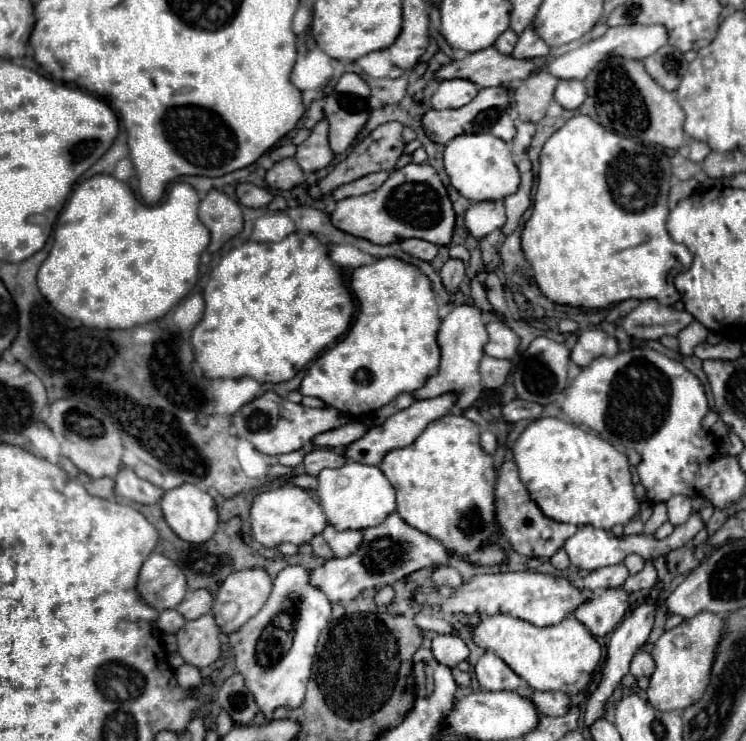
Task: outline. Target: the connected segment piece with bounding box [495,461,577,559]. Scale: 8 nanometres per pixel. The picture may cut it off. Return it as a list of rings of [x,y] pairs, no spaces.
[[[505,461],[497,475],[495,521],[497,527],[503,529],[503,541],[507,541],[513,547],[513,551],[517,551],[519,555],[539,557],[539,559],[549,559],[577,531],[575,525],[553,521],[539,509],[539,505],[529,497],[527,487],[519,479],[519,469],[513,461]]]

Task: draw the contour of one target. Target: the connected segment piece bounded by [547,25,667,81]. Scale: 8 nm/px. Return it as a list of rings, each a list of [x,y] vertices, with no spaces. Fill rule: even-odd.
[[[623,25],[623,27],[609,27],[607,33],[599,39],[591,39],[587,43],[583,43],[581,47],[553,59],[547,63],[547,71],[551,75],[555,75],[557,79],[585,79],[587,73],[591,73],[591,69],[595,69],[595,65],[599,65],[599,61],[611,57],[611,55],[619,55],[619,57],[627,57],[627,59],[645,59],[651,53],[655,53],[659,47],[663,47],[667,43],[667,31],[661,25]]]

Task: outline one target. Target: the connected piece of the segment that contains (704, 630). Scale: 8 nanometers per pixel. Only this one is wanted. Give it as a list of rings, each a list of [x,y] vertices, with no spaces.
[[[699,613],[691,619],[685,619],[681,625],[665,631],[651,651],[655,673],[649,677],[649,687],[645,691],[647,705],[659,711],[683,711],[685,707],[697,703],[709,683],[715,647],[721,635],[723,619],[713,613]]]

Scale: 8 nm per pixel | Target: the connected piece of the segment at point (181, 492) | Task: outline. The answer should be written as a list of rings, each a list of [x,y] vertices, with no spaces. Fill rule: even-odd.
[[[183,483],[163,493],[159,507],[169,527],[189,543],[205,543],[215,535],[217,509],[209,493],[197,485]]]

